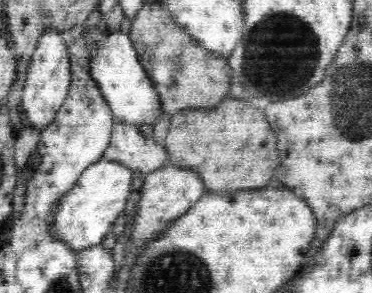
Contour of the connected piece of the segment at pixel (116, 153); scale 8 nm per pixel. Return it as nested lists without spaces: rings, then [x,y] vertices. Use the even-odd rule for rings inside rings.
[[[117,122],[112,127],[110,143],[103,157],[133,171],[148,173],[165,167],[167,155],[167,149],[145,137],[138,126]]]

